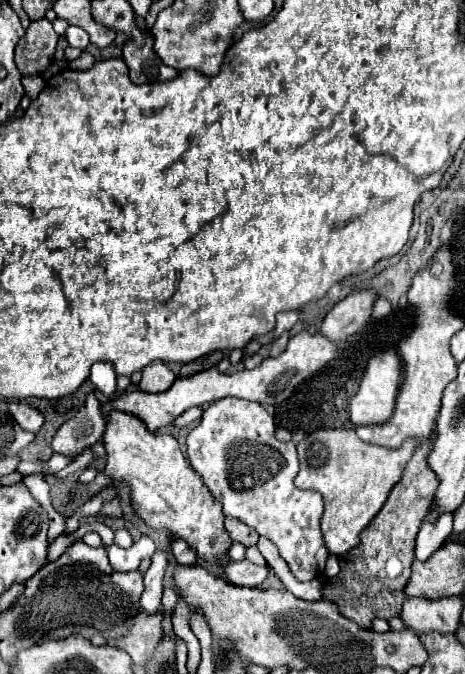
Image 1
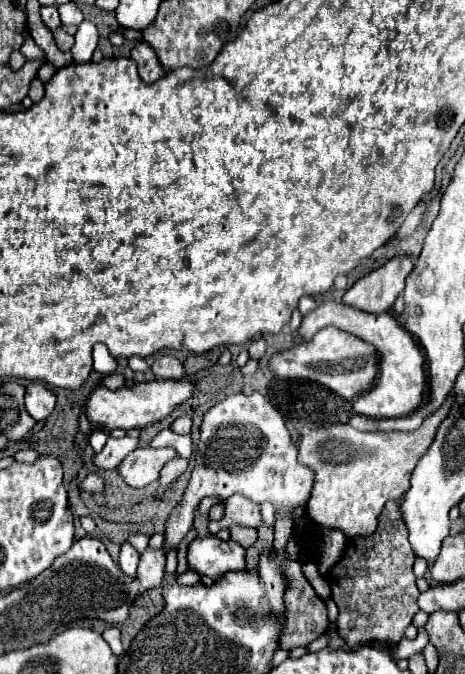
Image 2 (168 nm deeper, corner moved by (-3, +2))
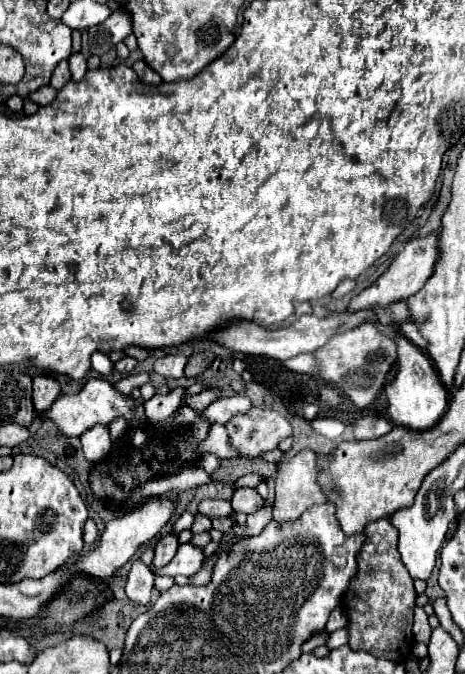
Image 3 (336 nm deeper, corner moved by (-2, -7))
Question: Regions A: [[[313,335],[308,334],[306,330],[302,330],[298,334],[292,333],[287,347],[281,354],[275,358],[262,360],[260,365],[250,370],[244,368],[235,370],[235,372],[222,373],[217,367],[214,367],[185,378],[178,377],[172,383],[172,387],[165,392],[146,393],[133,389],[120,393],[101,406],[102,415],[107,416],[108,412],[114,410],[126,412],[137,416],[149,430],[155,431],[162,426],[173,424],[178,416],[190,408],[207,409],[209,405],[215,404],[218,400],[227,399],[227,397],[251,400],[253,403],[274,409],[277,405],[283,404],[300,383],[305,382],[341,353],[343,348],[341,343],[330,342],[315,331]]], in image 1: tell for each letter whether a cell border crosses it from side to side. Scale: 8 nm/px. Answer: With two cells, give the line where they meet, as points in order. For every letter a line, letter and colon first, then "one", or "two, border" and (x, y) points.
A: one

